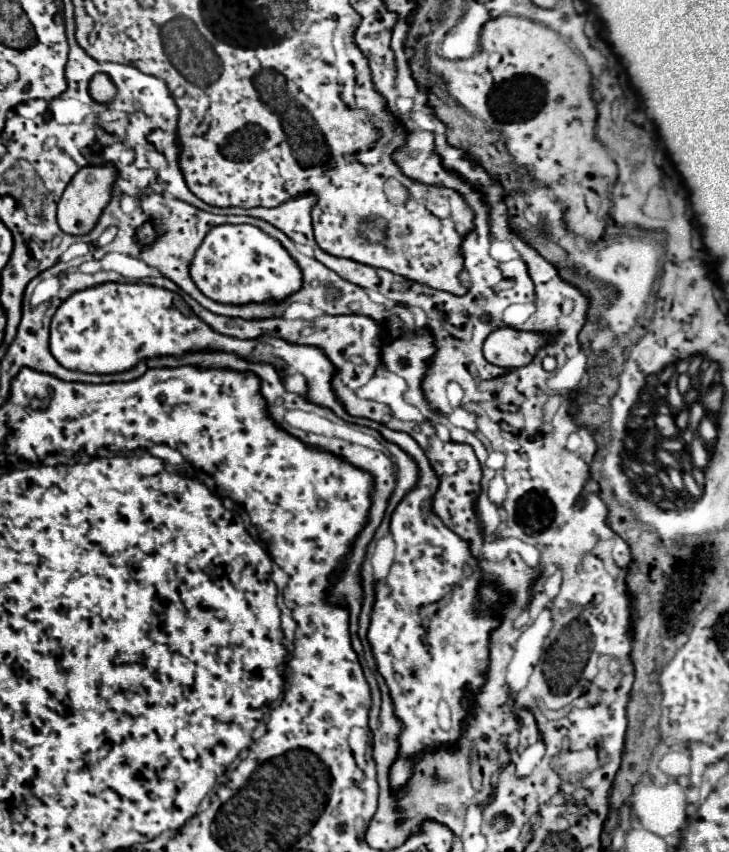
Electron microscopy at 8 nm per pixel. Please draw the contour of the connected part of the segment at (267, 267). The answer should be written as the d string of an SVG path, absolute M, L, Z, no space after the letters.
M251 224L215 226L195 252L191 278L205 296L223 304L275 302L301 288L301 270L297 262L275 238Z

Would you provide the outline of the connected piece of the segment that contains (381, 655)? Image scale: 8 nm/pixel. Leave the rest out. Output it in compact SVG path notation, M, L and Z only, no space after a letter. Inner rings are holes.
M425 456L413 458L419 468L419 480L415 488L411 488L403 500L397 504L395 512L391 514L389 534L397 544L395 560L387 578L377 580L375 584L375 604L371 612L371 624L367 630L367 640L371 644L377 670L385 678L391 698L395 704L395 714L403 722L403 732L399 738L399 758L391 768L391 788L399 790L407 784L413 764L411 758L423 750L433 750L439 744L453 746L463 732L463 718L467 716L461 700L473 696L483 684L487 674L487 658L489 658L489 634L499 626L499 618L479 614L481 602L477 600L477 588L481 584L481 572L477 560L471 556L469 546L461 540L455 532L451 532L433 512L431 512L431 498L437 490L439 482L435 472L431 470ZM445 602L429 620L423 622L421 608Z

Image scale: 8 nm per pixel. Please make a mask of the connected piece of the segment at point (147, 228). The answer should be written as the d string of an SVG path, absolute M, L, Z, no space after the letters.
M147 222L147 224L143 224L139 230L137 230L137 242L141 244L141 246L151 246L153 242L155 242L155 230L153 230L153 226Z

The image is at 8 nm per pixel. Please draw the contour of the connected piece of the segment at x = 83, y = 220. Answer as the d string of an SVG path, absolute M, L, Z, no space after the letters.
M105 162L101 166L85 166L83 170L79 170L71 178L69 186L63 192L63 198L59 200L59 208L57 208L59 228L65 234L79 234L79 236L89 234L95 228L103 208L111 200L111 192L113 192L113 184L115 184L117 176L119 176L119 172L115 168L115 164L111 164L111 162Z

